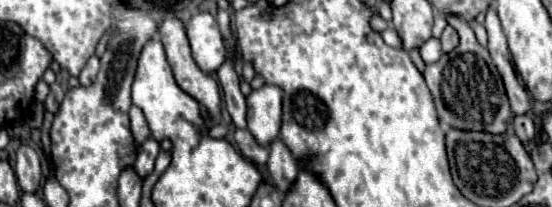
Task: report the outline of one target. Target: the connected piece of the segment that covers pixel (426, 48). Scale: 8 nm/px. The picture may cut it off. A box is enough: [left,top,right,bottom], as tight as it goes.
[420,38,442,64]

